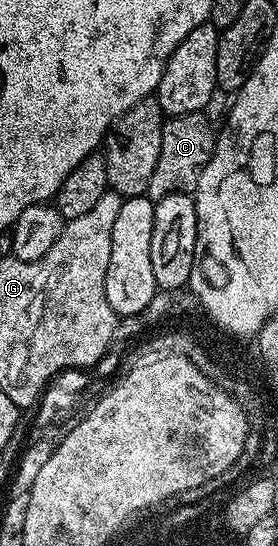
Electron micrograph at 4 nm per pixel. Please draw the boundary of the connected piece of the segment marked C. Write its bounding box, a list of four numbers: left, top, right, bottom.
[146,111,217,201]

